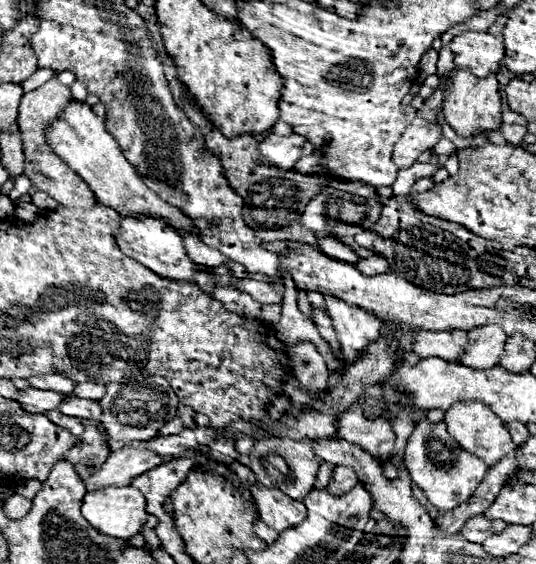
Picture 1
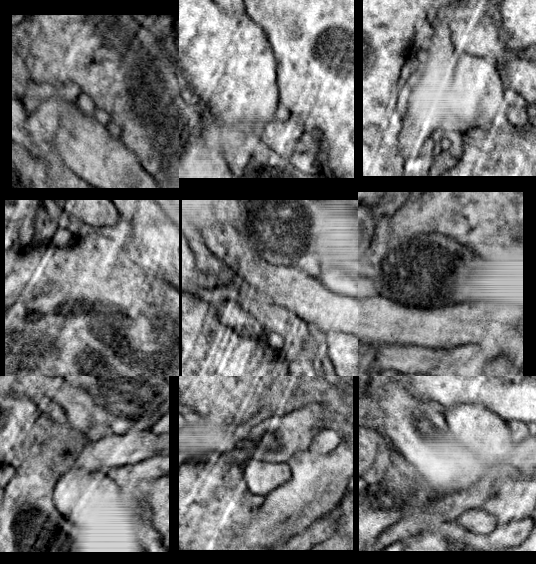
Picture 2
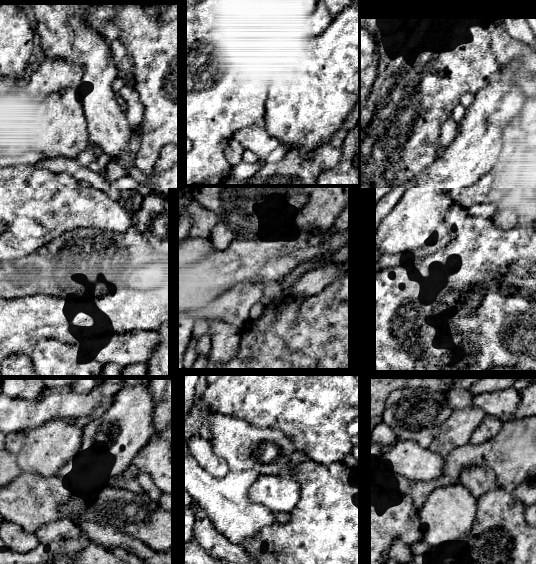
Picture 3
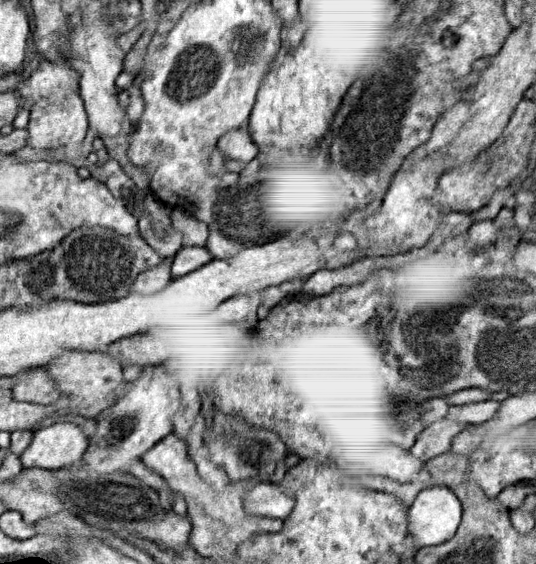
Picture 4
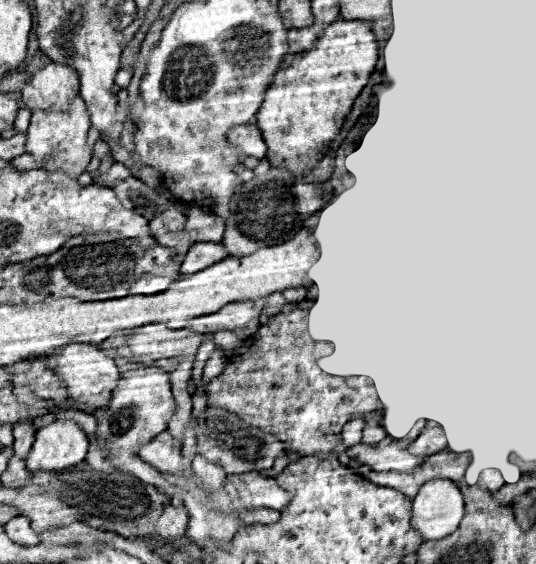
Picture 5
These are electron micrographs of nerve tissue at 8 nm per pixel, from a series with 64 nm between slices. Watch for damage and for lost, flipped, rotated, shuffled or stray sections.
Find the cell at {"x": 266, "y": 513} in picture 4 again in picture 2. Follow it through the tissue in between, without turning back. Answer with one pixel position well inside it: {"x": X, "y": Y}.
{"x": 262, "y": 478}

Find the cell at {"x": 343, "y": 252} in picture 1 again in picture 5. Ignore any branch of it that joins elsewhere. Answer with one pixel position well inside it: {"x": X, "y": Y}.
{"x": 200, "y": 255}

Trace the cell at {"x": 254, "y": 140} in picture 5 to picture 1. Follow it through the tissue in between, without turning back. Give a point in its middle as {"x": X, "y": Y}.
{"x": 284, "y": 151}

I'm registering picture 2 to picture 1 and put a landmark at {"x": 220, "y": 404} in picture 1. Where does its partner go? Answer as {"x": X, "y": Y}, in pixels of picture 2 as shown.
{"x": 222, "y": 403}

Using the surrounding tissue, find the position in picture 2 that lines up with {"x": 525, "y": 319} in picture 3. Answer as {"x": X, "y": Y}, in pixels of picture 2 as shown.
{"x": 40, "y": 336}

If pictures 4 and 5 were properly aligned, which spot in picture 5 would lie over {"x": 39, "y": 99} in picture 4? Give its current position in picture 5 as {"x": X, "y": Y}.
{"x": 40, "y": 100}

